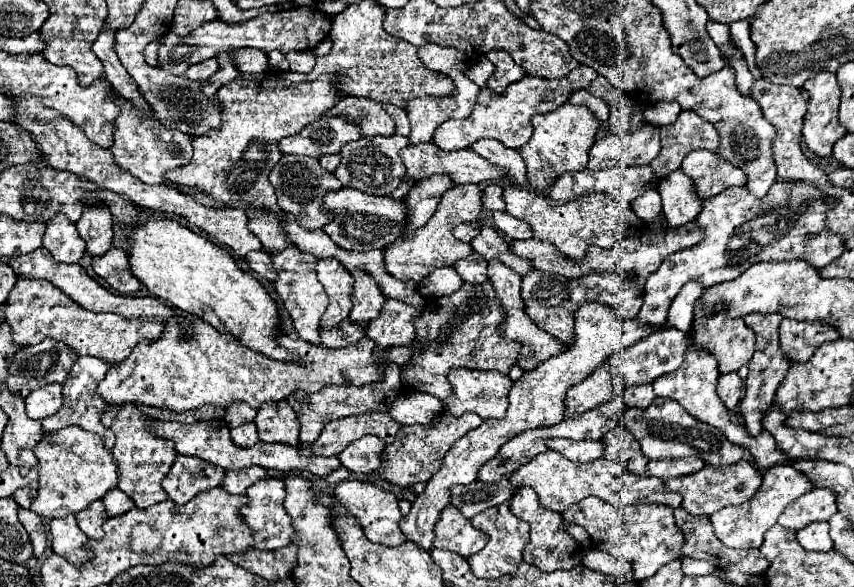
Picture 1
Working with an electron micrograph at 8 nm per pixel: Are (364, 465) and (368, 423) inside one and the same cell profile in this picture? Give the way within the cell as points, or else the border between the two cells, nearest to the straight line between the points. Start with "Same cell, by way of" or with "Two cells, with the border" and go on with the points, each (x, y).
Two cells, with the border (338, 456), (352, 441), (357, 441), (358, 439), (361, 439), (365, 436), (379, 437), (385, 443), (385, 445)

